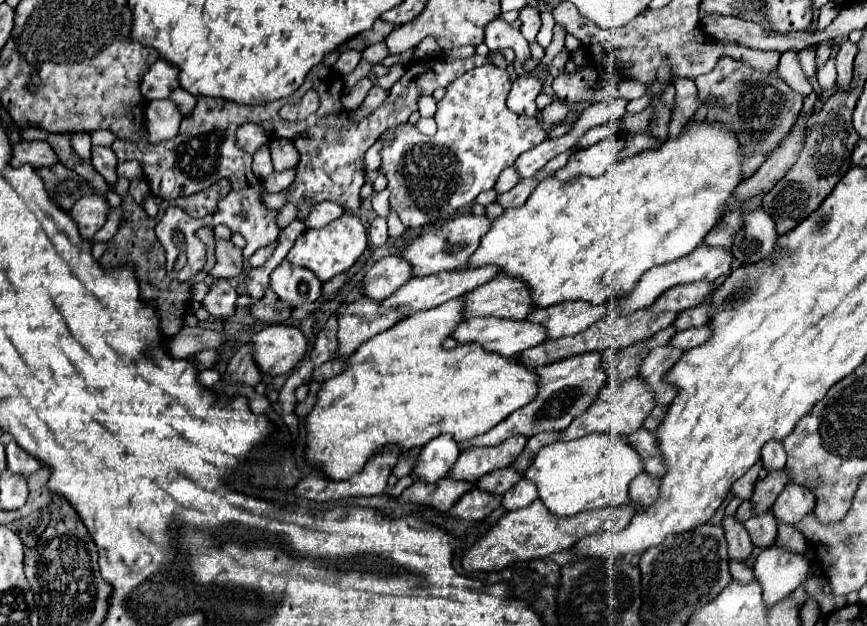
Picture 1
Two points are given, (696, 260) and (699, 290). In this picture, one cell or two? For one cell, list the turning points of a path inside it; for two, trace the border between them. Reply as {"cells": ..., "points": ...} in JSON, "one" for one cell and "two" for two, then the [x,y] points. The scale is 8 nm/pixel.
{"cells":"two","points":[[650,308],[667,289],[672,289],[675,285],[703,279],[713,282]]}

